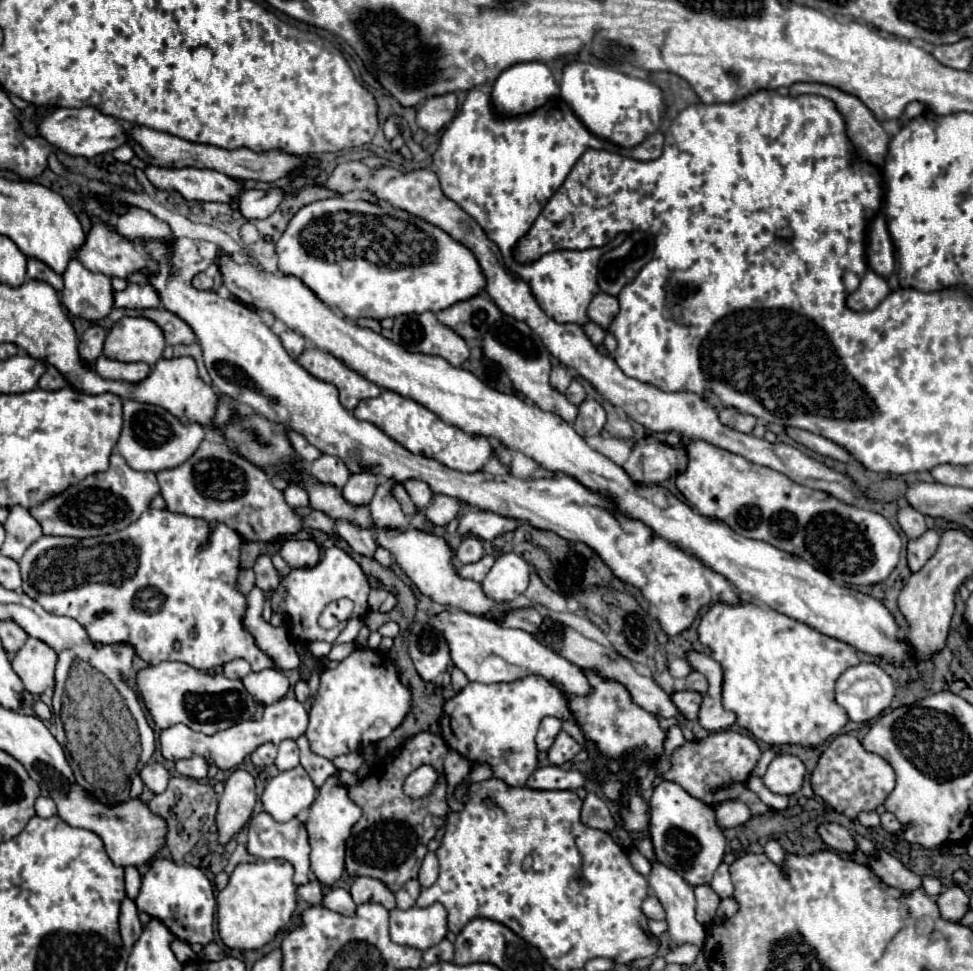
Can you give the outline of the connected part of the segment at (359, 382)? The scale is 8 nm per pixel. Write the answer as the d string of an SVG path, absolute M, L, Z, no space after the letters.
M305 350L297 362L301 362L301 366L305 366L305 370L309 370L309 374L313 374L315 378L321 378L323 382L337 386L341 404L347 410L353 410L361 400L377 398L381 394L381 388L377 384L351 370L327 352Z

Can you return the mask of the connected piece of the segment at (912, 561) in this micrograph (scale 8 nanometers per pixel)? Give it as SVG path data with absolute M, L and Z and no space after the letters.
M927 530L921 538L911 540L907 546L907 560L911 572L919 572L927 564L927 560L935 554L937 546L939 546L939 534L935 530Z

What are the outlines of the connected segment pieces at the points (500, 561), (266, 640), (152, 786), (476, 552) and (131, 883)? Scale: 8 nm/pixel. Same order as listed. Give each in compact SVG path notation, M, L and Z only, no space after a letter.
M509 552L495 560L495 566L489 570L481 586L491 600L509 604L527 590L529 574L531 574L529 564L521 556Z
M253 588L245 598L247 598L247 610L243 626L255 638L257 648L271 658L273 668L283 672L295 670L299 666L299 656L295 652L295 646L289 642L287 630L275 628L261 618L259 600L263 600L263 592L259 588Z
M157 762L145 764L139 774L141 774L141 780L145 782L145 786L147 786L153 794L161 794L161 790L165 790L165 786L167 786L167 782L169 782L169 774L167 774L165 766L161 766L161 764L157 764Z
M473 536L463 538L463 542L461 542L459 548L457 548L457 560L459 560L461 564L477 562L477 560L483 558L483 554L485 554L485 550L483 550L479 538L473 538Z
M127 868L125 870L125 893L131 900L137 898L139 886L141 886L139 870L137 868Z

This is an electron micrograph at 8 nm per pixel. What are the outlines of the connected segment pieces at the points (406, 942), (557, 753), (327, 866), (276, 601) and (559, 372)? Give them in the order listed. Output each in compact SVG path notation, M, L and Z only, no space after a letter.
M435 902L427 908L409 908L391 912L391 940L401 946L411 946L421 952L435 946L447 934L447 910Z
M561 732L549 750L549 762L555 766L561 766L565 762L571 762L581 750L583 750L581 744L577 744L567 732Z
M331 776L321 786L313 806L309 808L309 818L305 822L309 832L309 842L311 842L311 872L321 886L331 888L341 878L345 870L345 864L343 864L345 840L349 838L351 828L359 818L361 818L361 808L355 802L351 802L347 788L335 776Z
M333 546L333 548L323 552L323 558L319 560L317 566L313 566L313 568L291 568L287 576L279 574L279 586L273 592L271 606L273 606L273 612L285 616L289 636L295 642L327 640L329 644L333 644L347 622L337 624L333 630L325 630L325 628L321 628L317 624L319 614L325 610L325 606L329 602L339 600L339 598L349 598L349 600L355 602L351 618L363 618L369 612L369 606L367 606L369 590L371 588L369 588L369 582L367 582L367 578L363 574L361 566L349 554L345 554L341 548Z
M555 366L551 370L551 386L555 390L559 390L561 394L565 394L565 390L569 388L569 384L571 384L571 378L567 376L567 370L563 366Z

